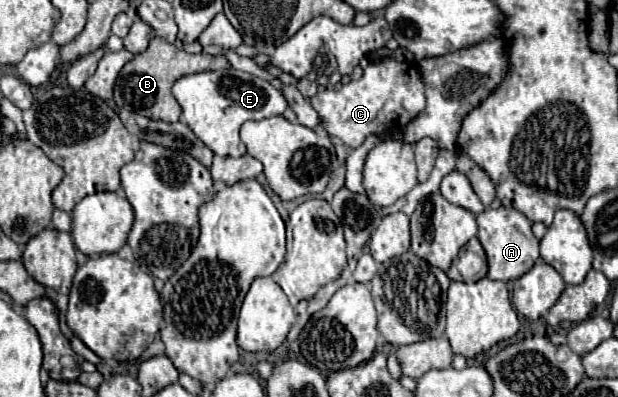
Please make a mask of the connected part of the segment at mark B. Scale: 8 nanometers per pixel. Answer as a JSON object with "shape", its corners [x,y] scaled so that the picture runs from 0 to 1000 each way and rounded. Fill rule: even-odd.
{"shape":[[[246,96],[243,116],[217,141],[191,186],[188,217],[184,217],[184,257],[191,272],[223,282],[227,292],[246,297],[246,302],[269,302],[269,307],[288,307],[291,297],[291,262],[278,247],[278,212],[301,191],[301,186],[317,186],[317,181],[333,181],[333,176],[359,176],[369,171],[372,161],[366,156],[362,141],[343,141],[340,136],[304,136],[282,111],[262,101],[262,96]]]}

